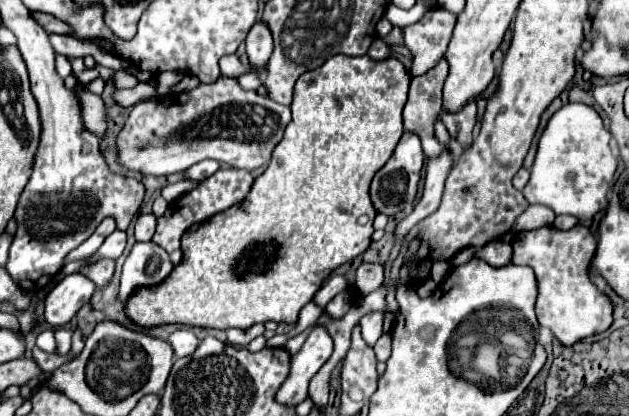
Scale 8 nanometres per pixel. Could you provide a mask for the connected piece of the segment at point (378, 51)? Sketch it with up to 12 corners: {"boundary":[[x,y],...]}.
{"boundary":[[375,39],[369,47],[369,57],[375,61],[389,57],[383,39]]}

